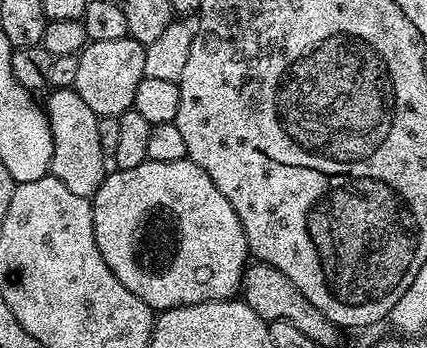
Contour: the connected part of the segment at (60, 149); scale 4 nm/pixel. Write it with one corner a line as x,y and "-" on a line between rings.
70,88
68,90
53,90
50,98
43,102
45,117
49,119
49,127
51,128
51,136
53,137
53,168
52,177
63,180
63,184
67,184
67,188
71,188
71,192
75,192
75,196
83,196
92,199
93,193
99,188
99,184
103,184
107,173
107,155
103,152
103,148
99,144
99,117
95,112
91,112
91,108
87,108
83,96
79,96
76,90

